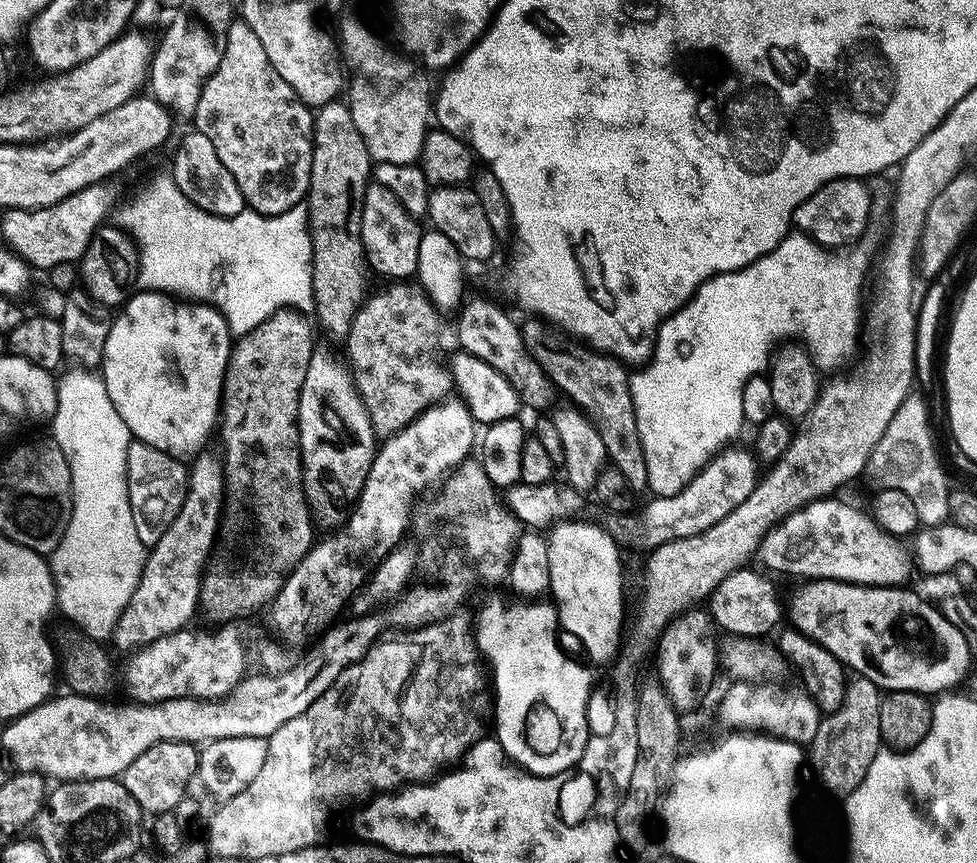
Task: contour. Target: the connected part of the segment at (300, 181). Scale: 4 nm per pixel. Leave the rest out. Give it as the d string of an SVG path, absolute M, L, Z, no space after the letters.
M243 18L233 19L226 34L226 50L218 70L206 82L202 98L198 100L198 110L194 117L195 131L206 134L214 145L222 166L230 170L245 205L251 211L263 216L277 216L289 212L295 204L301 203L308 195L310 170L312 169L312 122L313 109L290 90L290 82L270 66L262 38L254 32Z

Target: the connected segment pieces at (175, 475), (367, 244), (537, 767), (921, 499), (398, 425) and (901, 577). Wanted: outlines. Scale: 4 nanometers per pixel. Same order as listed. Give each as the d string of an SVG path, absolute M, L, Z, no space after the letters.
M133 439L126 454L126 478L138 538L142 538L145 549L152 549L182 509L187 496L189 469L183 459L154 450L154 446L146 446L146 442Z
M375 182L369 183L362 206L362 242L364 256L373 273L381 272L392 278L410 278L416 276L418 266L418 246L422 235L421 221L412 216L386 186Z
M492 600L481 610L480 617L474 620L476 646L487 663L493 664L490 680L494 685L494 716L496 712L494 736L500 741L505 755L525 771L533 772L535 776L564 776L579 765L590 735L588 695L592 692L592 676L578 661L571 660L560 649L556 641L558 617L551 603L516 603L520 604L503 604L500 600Z
M916 395L907 396L902 406L894 410L894 418L890 418L886 434L878 438L878 446L874 446L870 454L866 476L876 483L877 489L902 490L902 494L907 494L910 502L914 502L914 510L918 510L921 525L935 526L949 519L950 483L948 484L948 476L940 465L936 444L932 441L932 428L928 425L928 404Z
M404 282L393 284L386 292L365 299L346 337L352 380L380 438L410 426L428 408L449 399L454 388L451 373L436 361L436 331L440 328L436 306L423 291L407 288Z
M825 498L823 500L815 500L813 504L808 504L804 508L798 509L794 514L790 514L785 520L780 521L775 527L768 531L764 536L764 541L760 544L760 551L758 553L758 560L761 560L766 567L767 571L772 572L785 572L788 576L800 576L799 578L807 578L810 580L845 580L847 584L874 584L877 586L904 586L909 583L908 579L912 576L912 566L914 570L914 556L908 548L903 539L892 536L886 529L880 527L867 511L864 512L860 508L855 508L852 504L847 504L844 500L836 500L840 498Z

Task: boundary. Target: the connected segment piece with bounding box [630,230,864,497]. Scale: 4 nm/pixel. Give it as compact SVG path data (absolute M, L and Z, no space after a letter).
M799 230L793 231L785 236L784 241L777 248L770 250L770 254L750 262L744 268L739 268L733 272L723 272L707 280L684 307L679 308L660 325L660 331L656 333L656 345L652 348L650 359L639 370L633 371L630 376L636 429L642 442L642 450L646 458L648 488L653 497L678 494L716 455L733 443L734 440L732 439L739 434L740 428L745 427L744 415L742 414L742 386L746 386L746 382L751 376L761 375L769 367L774 349L777 347L776 340L799 342L804 351L811 356L812 363L820 370L840 368L855 354L856 335L860 332L860 287L864 284L864 264L852 256L843 256L844 254L843 251L824 247L823 244L810 239L809 236L805 236Z

